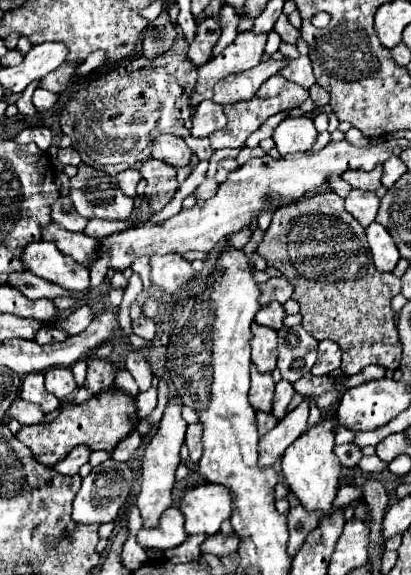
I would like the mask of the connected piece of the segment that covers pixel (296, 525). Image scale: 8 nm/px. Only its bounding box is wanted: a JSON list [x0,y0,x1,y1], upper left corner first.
[287,492,321,556]

